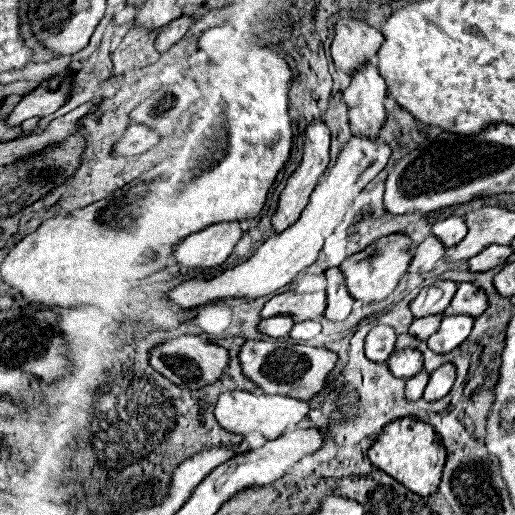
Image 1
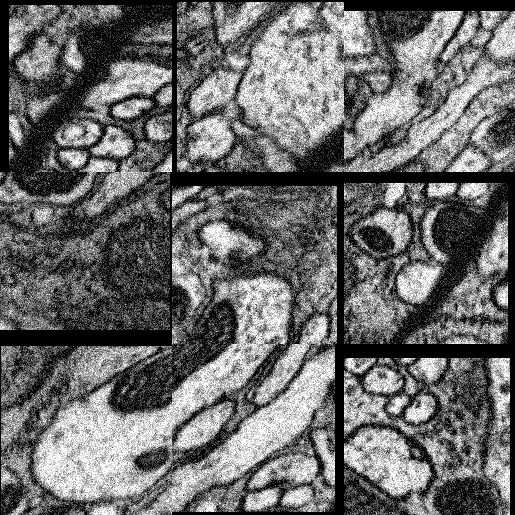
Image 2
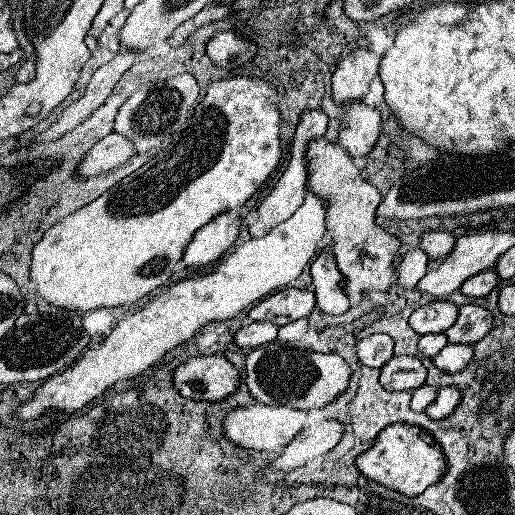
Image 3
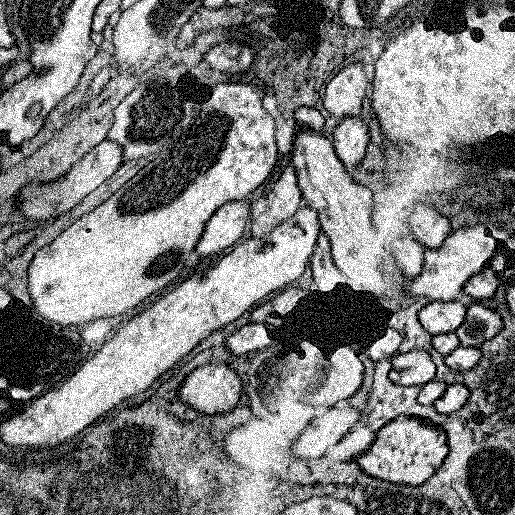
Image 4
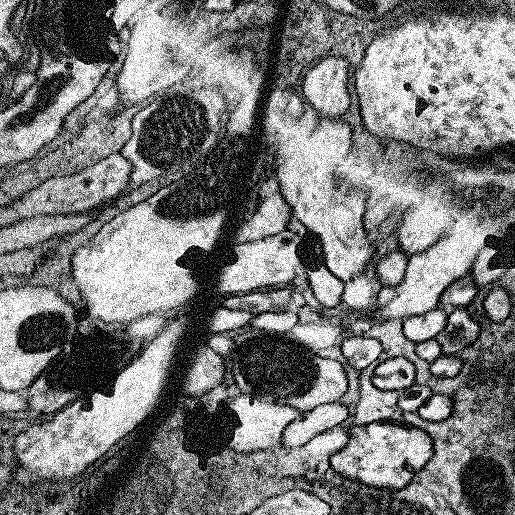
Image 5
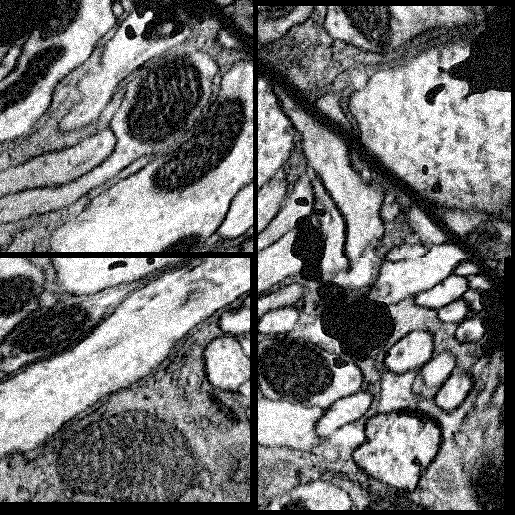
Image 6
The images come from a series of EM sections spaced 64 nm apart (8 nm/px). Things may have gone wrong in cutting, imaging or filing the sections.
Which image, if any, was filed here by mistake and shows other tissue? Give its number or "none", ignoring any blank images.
none

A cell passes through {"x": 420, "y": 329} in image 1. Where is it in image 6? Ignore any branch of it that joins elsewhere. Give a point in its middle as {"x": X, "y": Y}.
{"x": 455, "y": 312}

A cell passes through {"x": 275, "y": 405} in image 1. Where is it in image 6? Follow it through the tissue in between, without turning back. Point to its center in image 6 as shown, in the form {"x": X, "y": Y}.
{"x": 276, "y": 423}

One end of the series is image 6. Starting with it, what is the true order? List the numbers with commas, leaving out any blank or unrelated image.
6, 5, 4, 3, 2, 1

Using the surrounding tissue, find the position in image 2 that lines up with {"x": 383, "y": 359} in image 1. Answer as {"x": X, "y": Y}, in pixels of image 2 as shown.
{"x": 361, "y": 375}

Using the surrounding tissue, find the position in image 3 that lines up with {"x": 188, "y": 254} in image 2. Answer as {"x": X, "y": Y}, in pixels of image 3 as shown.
{"x": 191, "y": 59}

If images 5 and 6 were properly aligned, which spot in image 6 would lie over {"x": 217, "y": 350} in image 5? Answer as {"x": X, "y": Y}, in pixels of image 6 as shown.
{"x": 244, "y": 347}

